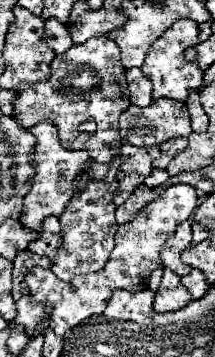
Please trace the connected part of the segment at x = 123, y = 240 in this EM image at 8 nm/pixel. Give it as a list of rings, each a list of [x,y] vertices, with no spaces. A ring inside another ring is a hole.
[[[184,183],[172,185],[164,191],[162,197],[150,201],[142,211],[134,213],[134,217],[126,223],[122,223],[116,231],[116,247],[106,263],[104,269],[88,275],[74,277],[72,281],[60,281],[50,269],[44,267],[34,267],[26,275],[26,283],[30,287],[30,295],[42,303],[50,303],[52,309],[52,321],[50,329],[64,337],[70,329],[74,329],[78,323],[92,315],[100,315],[114,289],[126,289],[126,291],[140,291],[148,287],[148,277],[154,269],[160,267],[158,251],[162,249],[162,243],[166,237],[174,233],[174,227],[188,219],[194,211],[196,203],[196,189]]]

